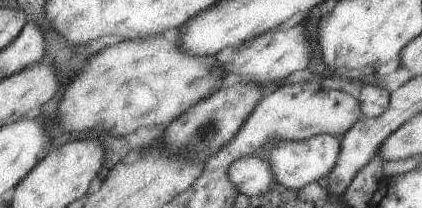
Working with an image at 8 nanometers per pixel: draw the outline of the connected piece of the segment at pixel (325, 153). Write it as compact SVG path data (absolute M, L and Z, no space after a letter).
M314 135L297 141L276 139L256 149L253 154L268 166L275 182L290 190L298 190L305 184L326 176L333 169L338 153L341 150L341 137L330 135Z

